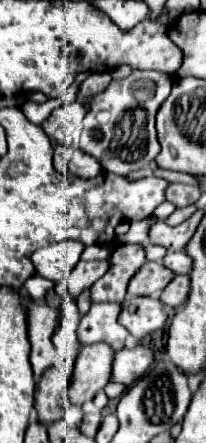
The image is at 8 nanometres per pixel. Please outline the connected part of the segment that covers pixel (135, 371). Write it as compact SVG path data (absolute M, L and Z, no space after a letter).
M136 345L124 347L116 353L114 367L112 367L112 381L132 385L138 381L154 363L154 349L150 345Z

